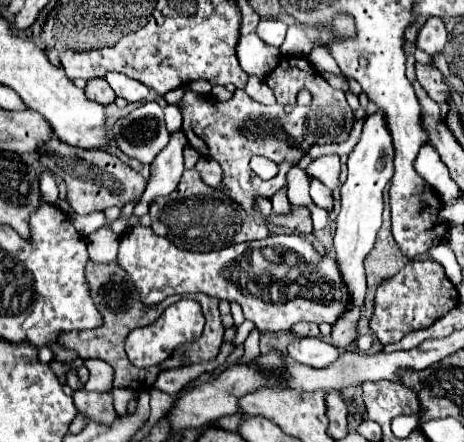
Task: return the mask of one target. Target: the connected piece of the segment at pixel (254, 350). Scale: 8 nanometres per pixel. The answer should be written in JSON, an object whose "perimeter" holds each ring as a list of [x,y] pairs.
{"perimeter":[[[254,329],[254,333],[250,333],[250,337],[246,339],[246,345],[244,345],[244,355],[238,359],[240,363],[244,365],[250,365],[258,359],[260,355],[260,349],[258,349],[258,331]]]}

